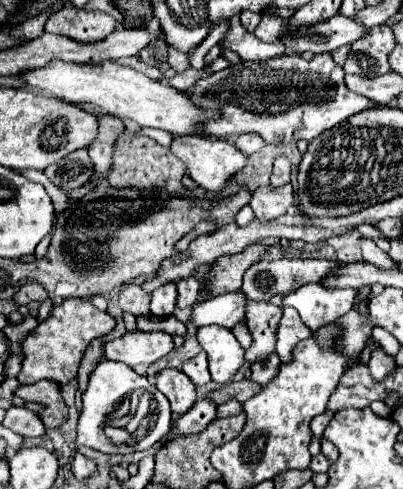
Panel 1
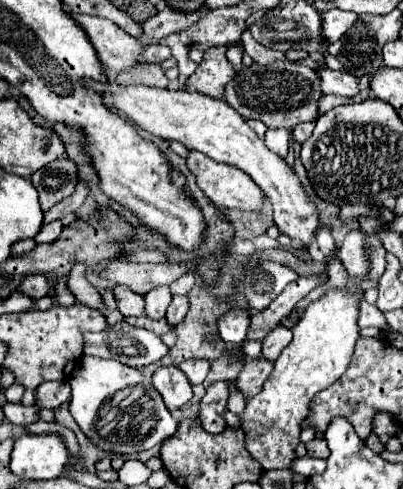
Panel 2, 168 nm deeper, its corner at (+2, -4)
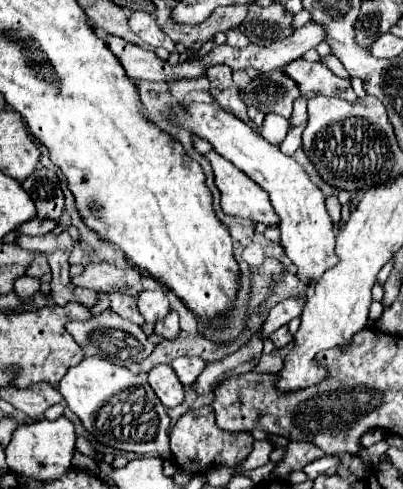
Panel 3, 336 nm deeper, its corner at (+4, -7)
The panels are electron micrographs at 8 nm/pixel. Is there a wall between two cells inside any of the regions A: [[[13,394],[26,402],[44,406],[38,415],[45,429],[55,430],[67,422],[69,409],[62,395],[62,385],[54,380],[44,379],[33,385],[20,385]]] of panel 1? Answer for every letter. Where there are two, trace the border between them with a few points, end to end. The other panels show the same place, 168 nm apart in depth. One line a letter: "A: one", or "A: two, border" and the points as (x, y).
A: one

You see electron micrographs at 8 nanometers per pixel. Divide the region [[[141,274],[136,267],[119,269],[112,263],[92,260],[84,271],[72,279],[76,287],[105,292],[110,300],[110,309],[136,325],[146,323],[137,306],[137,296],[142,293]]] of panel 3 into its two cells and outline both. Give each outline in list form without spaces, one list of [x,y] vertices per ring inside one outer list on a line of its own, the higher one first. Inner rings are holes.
[[[92,260],[84,271],[72,279],[76,287],[97,292],[120,292],[137,298],[142,293],[141,274],[136,267],[119,269],[112,263]]]
[[[120,292],[108,293],[108,298],[110,300],[109,310],[124,317],[127,321],[136,323],[136,325],[141,326],[143,323],[146,323],[145,318],[143,318],[143,315],[138,310],[137,298]]]

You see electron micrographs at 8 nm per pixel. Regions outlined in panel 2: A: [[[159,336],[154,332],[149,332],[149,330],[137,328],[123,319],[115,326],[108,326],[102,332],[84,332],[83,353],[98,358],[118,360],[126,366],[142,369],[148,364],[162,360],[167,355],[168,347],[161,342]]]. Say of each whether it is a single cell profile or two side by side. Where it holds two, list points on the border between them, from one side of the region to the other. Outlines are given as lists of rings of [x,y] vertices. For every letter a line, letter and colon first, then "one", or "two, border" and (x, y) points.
A: one

